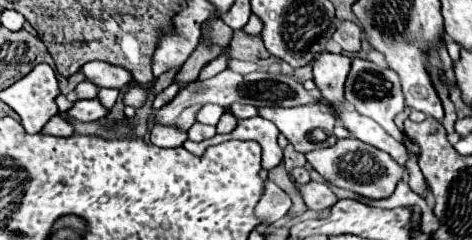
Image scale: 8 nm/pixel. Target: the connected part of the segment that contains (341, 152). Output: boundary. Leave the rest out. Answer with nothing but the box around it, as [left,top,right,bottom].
[306,138,406,198]

